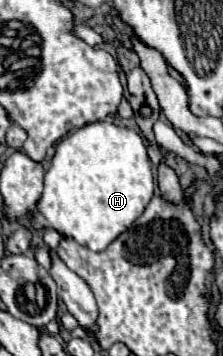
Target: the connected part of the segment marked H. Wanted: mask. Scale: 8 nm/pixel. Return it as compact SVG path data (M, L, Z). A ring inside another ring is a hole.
M109 115L103 121L89 123L79 131L67 135L57 147L45 173L45 189L37 203L37 217L33 227L53 227L65 237L73 237L77 243L87 245L91 251L103 251L117 235L127 231L133 221L143 213L155 191L152 164L147 157L143 139L127 127L115 125Z

